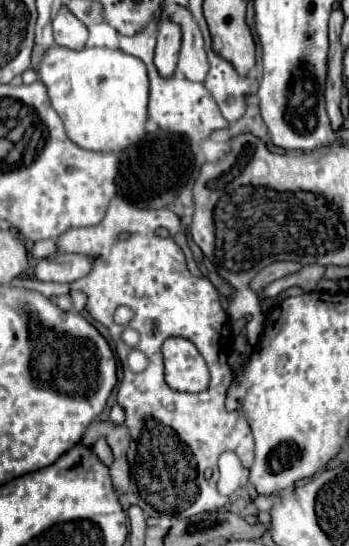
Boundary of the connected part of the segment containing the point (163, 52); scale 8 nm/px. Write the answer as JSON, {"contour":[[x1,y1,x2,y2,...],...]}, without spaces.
{"contour":[[164,17,158,29,158,43,154,51,154,65,162,77,174,75,174,69,178,63,180,41,182,41,180,27,170,17]]}

